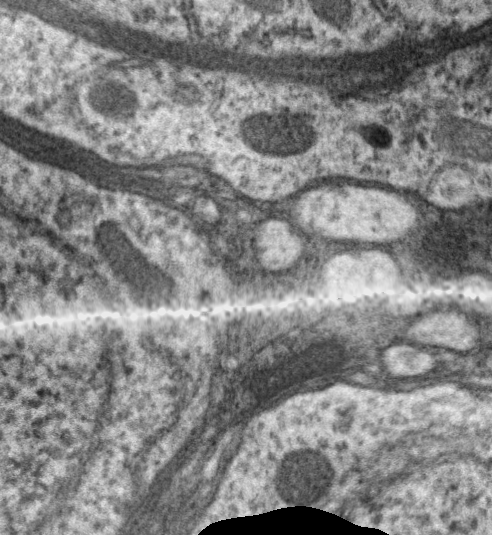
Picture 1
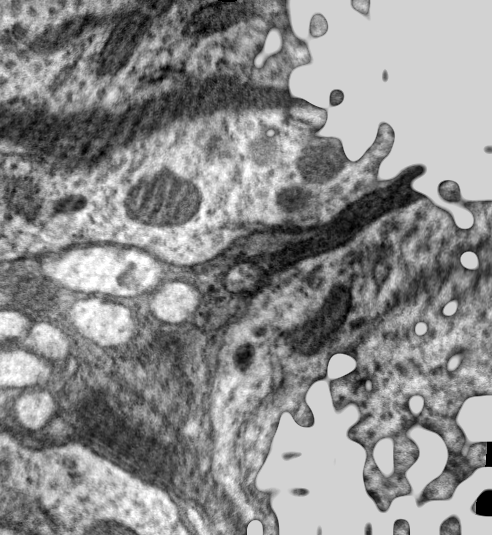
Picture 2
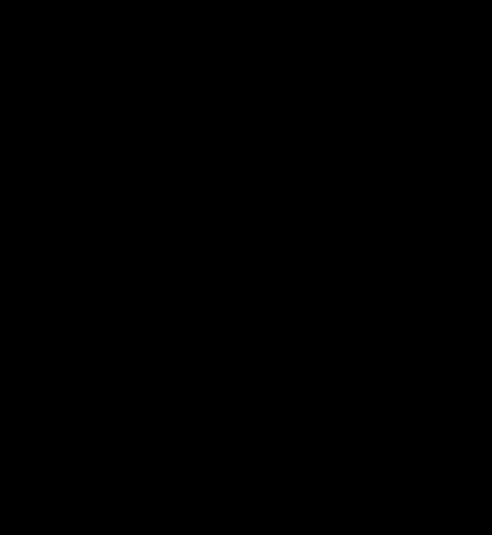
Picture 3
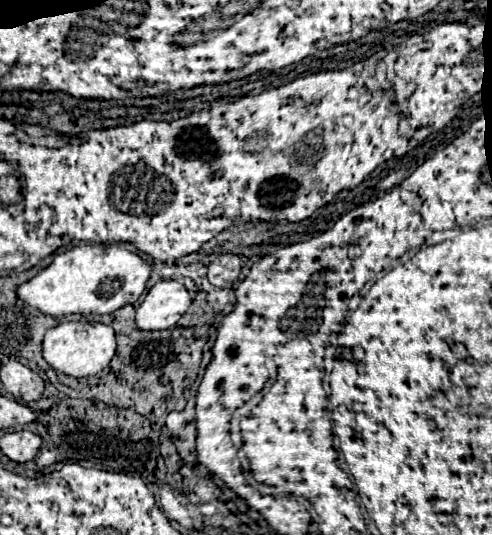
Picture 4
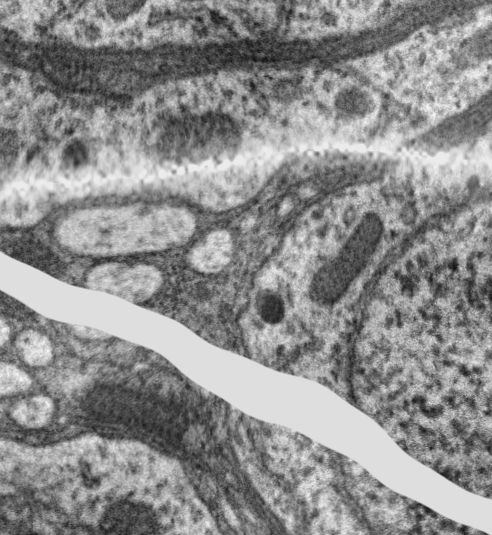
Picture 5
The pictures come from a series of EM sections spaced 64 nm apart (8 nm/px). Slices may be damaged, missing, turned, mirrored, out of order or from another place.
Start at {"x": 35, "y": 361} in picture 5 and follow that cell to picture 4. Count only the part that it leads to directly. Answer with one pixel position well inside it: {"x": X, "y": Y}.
{"x": 17, "y": 378}

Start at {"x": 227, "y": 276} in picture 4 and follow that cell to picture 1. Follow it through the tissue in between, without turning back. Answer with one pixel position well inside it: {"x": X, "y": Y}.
{"x": 207, "y": 210}

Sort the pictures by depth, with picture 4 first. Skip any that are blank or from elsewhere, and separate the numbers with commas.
4, 2, 1, 5

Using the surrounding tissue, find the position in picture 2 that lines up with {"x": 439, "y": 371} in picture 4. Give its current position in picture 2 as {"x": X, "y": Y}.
{"x": 441, "y": 401}

